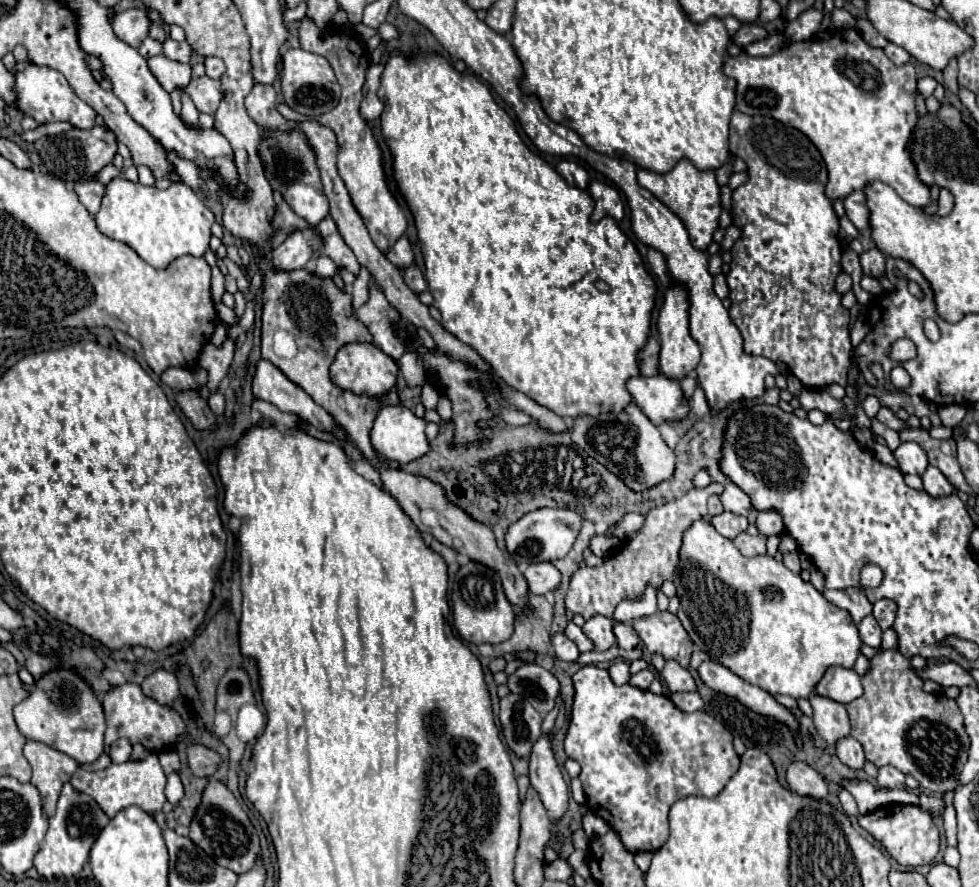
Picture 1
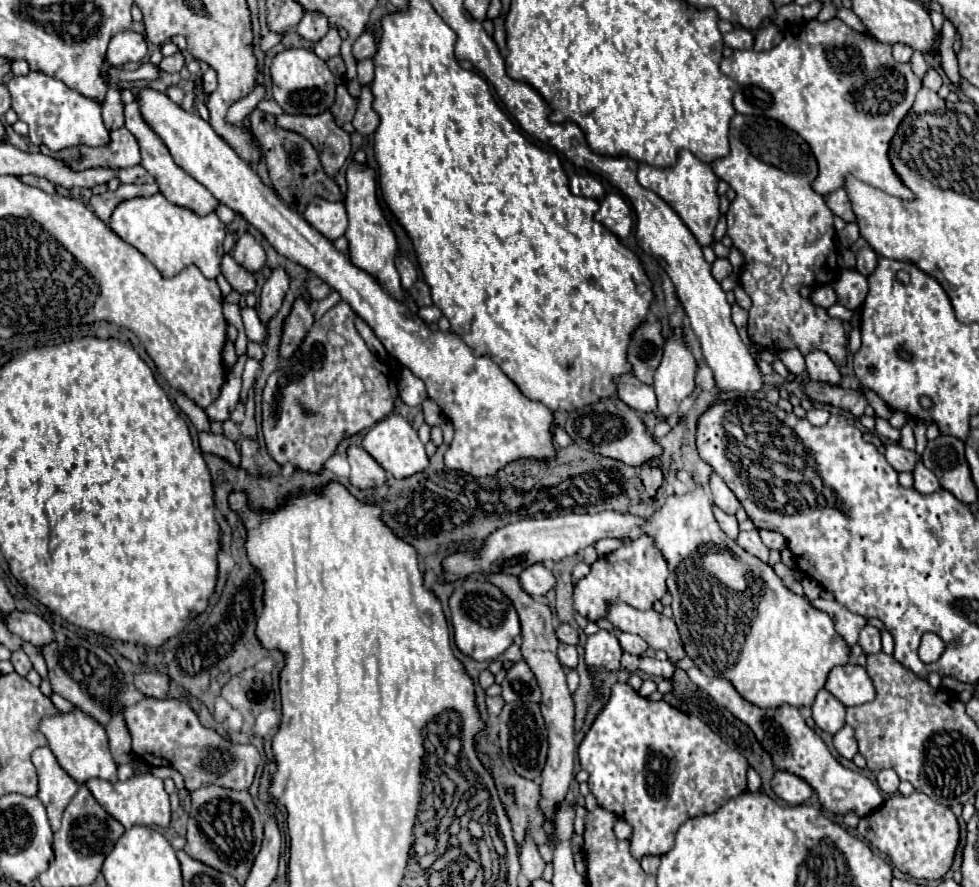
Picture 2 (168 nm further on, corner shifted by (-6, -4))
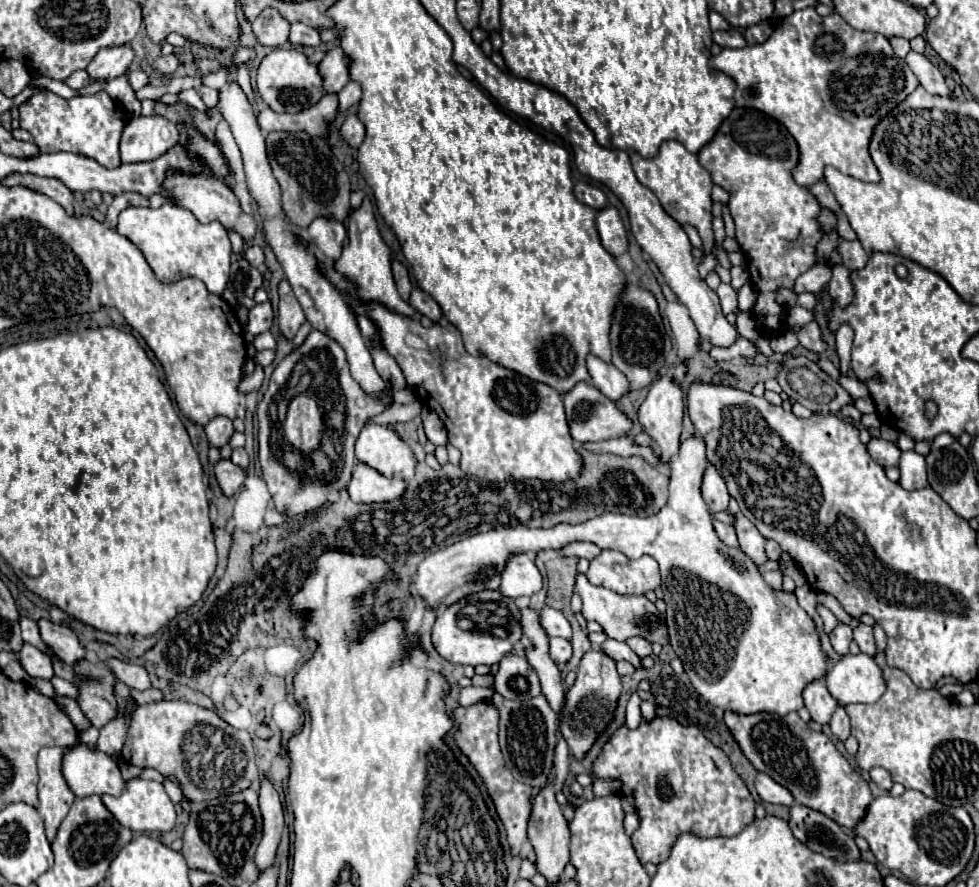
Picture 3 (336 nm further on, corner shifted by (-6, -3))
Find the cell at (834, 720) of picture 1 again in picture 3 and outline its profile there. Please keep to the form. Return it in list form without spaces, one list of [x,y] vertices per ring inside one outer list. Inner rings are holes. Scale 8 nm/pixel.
[[[816,679],[816,681],[808,683],[808,687],[802,691],[802,699],[804,699],[804,707],[810,711],[810,717],[816,723],[824,725],[830,721],[830,717],[836,709],[836,699],[826,689],[824,679]]]

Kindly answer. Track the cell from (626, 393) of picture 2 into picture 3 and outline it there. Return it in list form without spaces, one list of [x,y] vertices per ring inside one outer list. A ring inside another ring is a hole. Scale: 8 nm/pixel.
[[[588,353],[586,357],[586,367],[590,373],[590,381],[592,385],[604,393],[608,399],[618,401],[622,395],[626,395],[630,391],[628,387],[628,379],[624,377],[622,371],[618,371],[614,365],[604,363],[602,359],[598,359],[596,355]]]

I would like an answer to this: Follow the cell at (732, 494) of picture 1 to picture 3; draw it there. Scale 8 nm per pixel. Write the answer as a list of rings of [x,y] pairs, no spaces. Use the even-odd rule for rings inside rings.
[[[712,465],[706,467],[700,491],[702,491],[704,501],[708,503],[710,511],[726,511],[726,509],[728,509],[730,493],[728,493],[728,489],[726,489],[724,479],[722,479],[720,473],[716,471],[716,467],[712,467]]]

